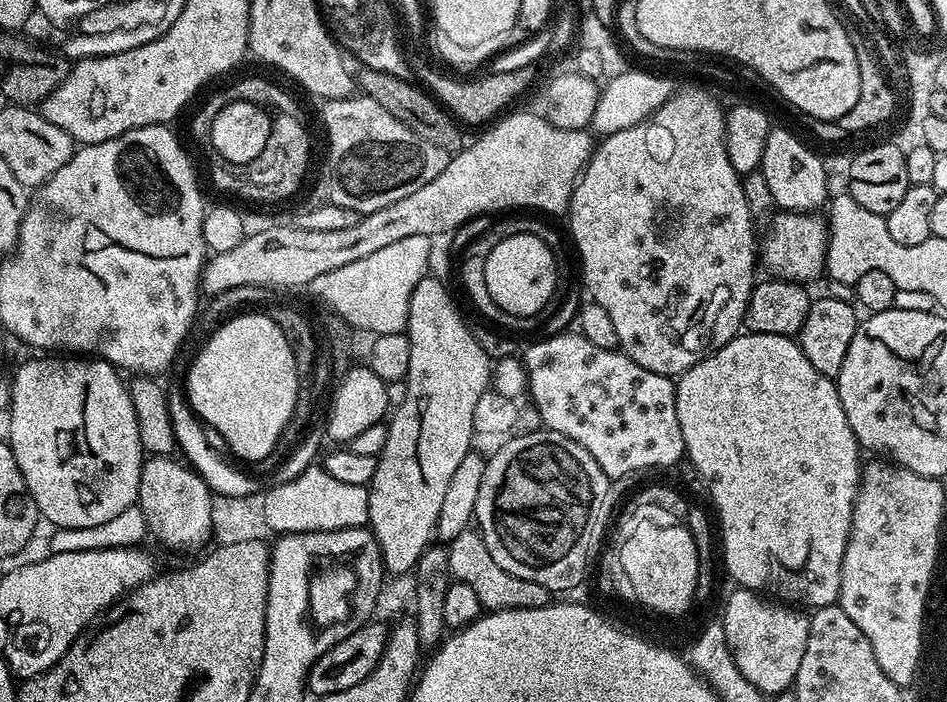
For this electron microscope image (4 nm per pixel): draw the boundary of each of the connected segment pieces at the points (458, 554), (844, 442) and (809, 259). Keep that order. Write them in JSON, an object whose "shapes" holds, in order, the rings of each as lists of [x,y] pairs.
{"shapes":[[[[469,530],[458,534],[447,545],[449,570],[453,581],[470,586],[474,594],[478,594],[481,605],[488,610],[501,608],[541,608],[550,603],[550,593],[538,582],[526,582],[522,578],[514,578],[514,574],[506,574],[494,558],[490,558],[490,550],[486,550],[486,542],[479,531]]],[[[749,332],[738,334],[730,342],[715,349],[703,360],[699,360],[693,368],[679,376],[675,385],[676,413],[684,439],[686,460],[700,471],[700,476],[708,483],[708,492],[716,503],[716,512],[720,515],[718,536],[719,539],[720,536],[724,539],[724,564],[728,567],[729,574],[736,579],[735,583],[741,588],[749,588],[750,591],[759,592],[765,597],[775,598],[792,606],[803,606],[808,610],[825,608],[837,603],[840,599],[842,554],[846,550],[856,493],[860,491],[862,479],[862,463],[860,464],[862,449],[856,443],[854,430],[850,430],[846,410],[842,410],[835,379],[814,370],[814,366],[810,366],[810,358],[802,354],[799,343],[792,336]]],[[[810,212],[775,213],[777,216],[768,224],[768,233],[762,236],[758,248],[758,260],[761,265],[769,268],[771,275],[777,280],[792,281],[807,285],[807,280],[816,280],[825,275],[827,258],[829,225],[825,217]]]]}

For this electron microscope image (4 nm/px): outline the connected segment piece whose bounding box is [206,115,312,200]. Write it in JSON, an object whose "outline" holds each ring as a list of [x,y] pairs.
{"outline":[[[277,115],[272,121],[270,138],[266,150],[258,154],[249,164],[230,164],[213,148],[206,152],[208,164],[212,167],[212,180],[224,192],[233,192],[244,200],[284,200],[300,188],[308,172],[308,159],[312,156],[312,144],[301,121],[294,117]]]}

